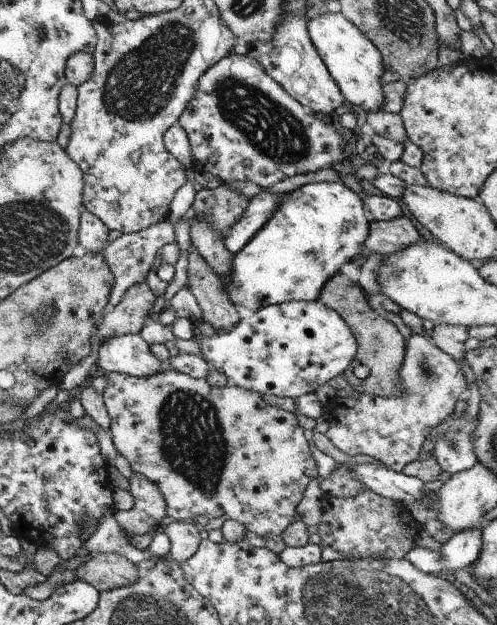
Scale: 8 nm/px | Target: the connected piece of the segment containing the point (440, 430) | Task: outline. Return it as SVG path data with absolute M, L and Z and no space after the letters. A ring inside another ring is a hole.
M463 415L456 420L450 416L439 427L433 428L428 438L432 438L435 448L432 453L442 471L459 473L472 468L478 461L472 448L472 432L476 420L468 422Z

